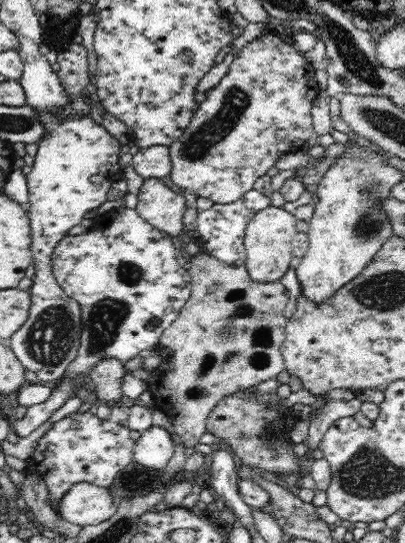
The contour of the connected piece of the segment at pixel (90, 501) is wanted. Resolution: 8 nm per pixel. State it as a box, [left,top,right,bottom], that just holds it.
[59,482,117,525]

